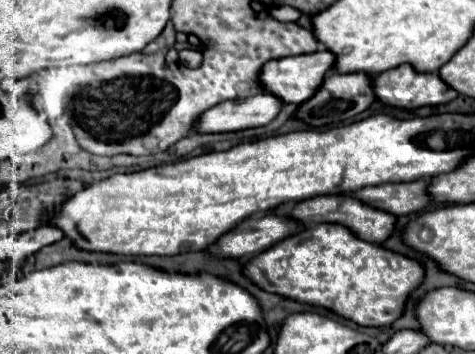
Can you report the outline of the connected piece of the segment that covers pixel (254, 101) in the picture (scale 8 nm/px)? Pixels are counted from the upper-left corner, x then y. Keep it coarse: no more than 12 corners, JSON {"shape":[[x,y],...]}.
{"shape":[[260,92],[214,106],[198,132],[270,124],[284,102]]}

